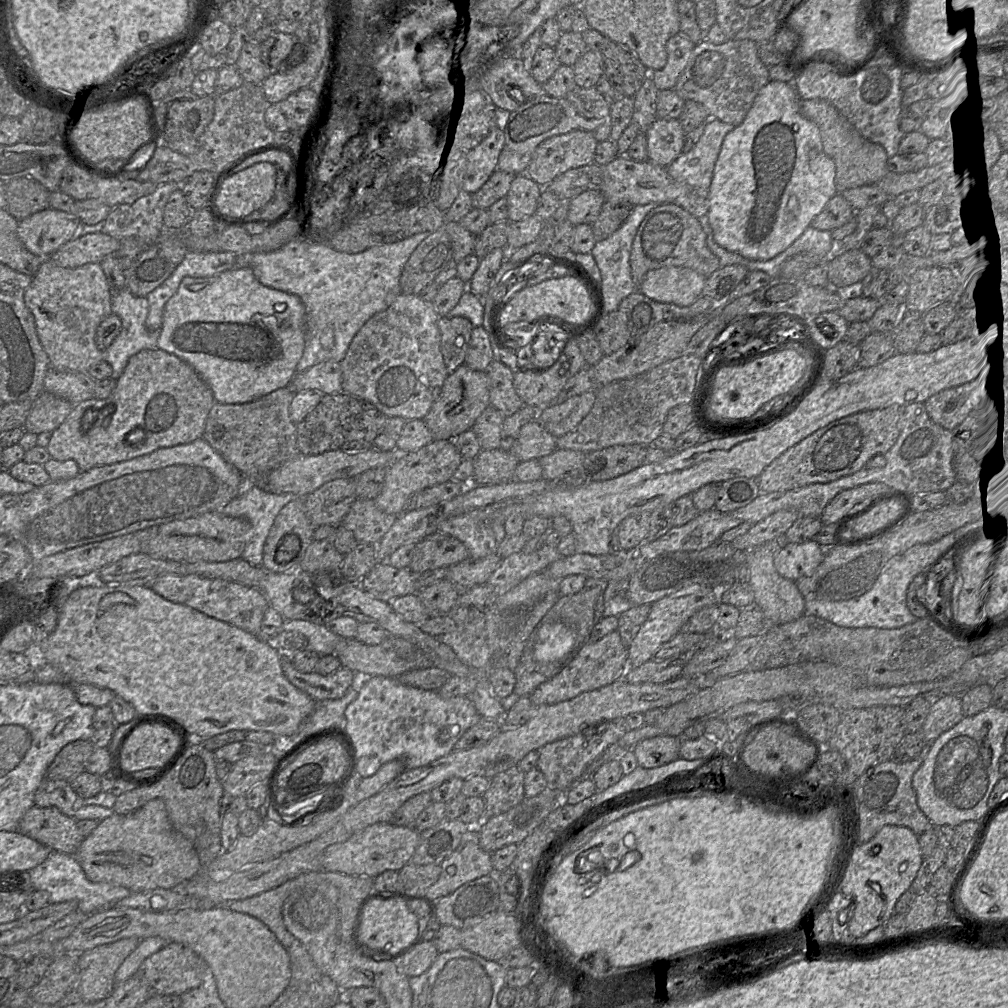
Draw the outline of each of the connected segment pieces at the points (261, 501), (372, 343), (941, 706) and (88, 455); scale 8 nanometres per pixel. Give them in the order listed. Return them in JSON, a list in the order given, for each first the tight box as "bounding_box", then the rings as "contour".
[{"bounding_box":[212,478,294,566],"contour":[[[244,478],[243,491],[221,510],[212,512],[250,522],[253,536],[241,558],[253,566],[261,566],[264,544],[274,520],[280,510],[294,498],[292,494],[274,494],[256,484],[247,484]]]},{"bounding_box":[340,294,449,419],"contour":[[[400,294],[386,310],[372,316],[353,338],[340,362],[342,390],[373,404],[386,416],[423,419],[449,375],[441,352],[439,318],[432,301],[423,300],[417,294]]]},{"bounding_box":[921,694,963,742],"contour":[[[946,694],[932,699],[929,712],[921,727],[923,739],[932,742],[963,717],[960,695]]]},{"bounding_box":[46,348,214,472],"contour":[[[159,348],[142,350],[129,359],[107,399],[91,398],[74,405],[64,422],[52,432],[46,449],[52,459],[75,461],[81,472],[131,460],[160,448],[188,444],[202,438],[214,403],[212,390],[186,361]]]}]

